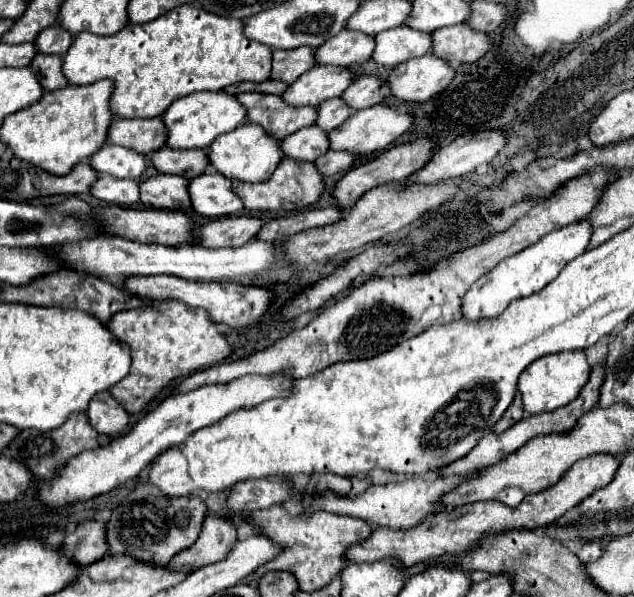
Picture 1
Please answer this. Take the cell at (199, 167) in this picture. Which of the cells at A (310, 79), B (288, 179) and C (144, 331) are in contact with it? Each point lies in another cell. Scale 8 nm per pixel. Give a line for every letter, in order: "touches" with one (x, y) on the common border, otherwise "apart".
A: apart
B: apart
C: apart

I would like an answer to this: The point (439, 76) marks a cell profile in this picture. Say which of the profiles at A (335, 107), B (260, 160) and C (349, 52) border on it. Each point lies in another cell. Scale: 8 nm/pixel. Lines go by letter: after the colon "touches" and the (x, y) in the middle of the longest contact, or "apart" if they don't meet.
A: apart
B: apart
C: apart

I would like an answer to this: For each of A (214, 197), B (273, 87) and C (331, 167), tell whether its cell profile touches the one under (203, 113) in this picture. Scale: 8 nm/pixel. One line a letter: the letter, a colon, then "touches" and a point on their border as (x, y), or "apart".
A: apart
B: apart
C: apart

